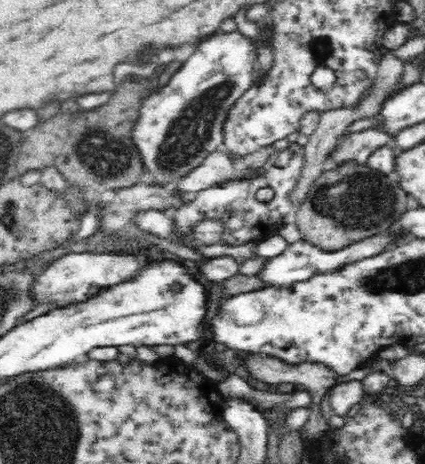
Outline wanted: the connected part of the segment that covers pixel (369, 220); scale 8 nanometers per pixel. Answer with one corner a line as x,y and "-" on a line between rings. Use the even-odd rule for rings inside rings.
353,161
339,164
333,171
323,171
307,190
307,196
304,196
304,201
298,207
296,225
302,239
312,243
323,252
336,252
349,248
367,237
389,235
394,223
407,210
407,195
399,186
398,178
394,173
383,174

